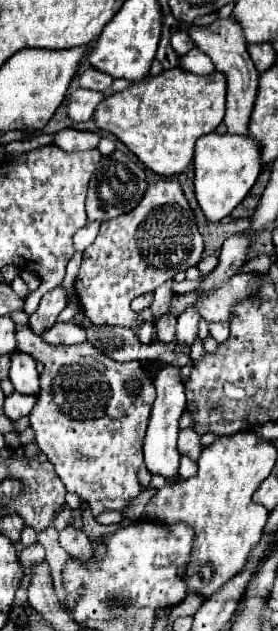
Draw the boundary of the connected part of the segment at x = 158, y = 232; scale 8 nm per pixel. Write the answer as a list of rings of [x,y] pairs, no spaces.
[[[158,181],[152,183],[138,207],[134,207],[130,213],[120,215],[112,221],[104,221],[100,225],[100,233],[96,241],[84,251],[82,267],[74,283],[74,291],[78,295],[80,307],[90,317],[94,325],[110,325],[110,327],[128,327],[137,336],[139,327],[143,320],[153,321],[153,314],[150,308],[136,313],[130,309],[130,301],[138,295],[144,295],[148,291],[154,291],[164,281],[172,279],[178,271],[186,271],[188,267],[196,265],[202,259],[202,235],[198,233],[196,223],[190,219],[190,205],[176,181]]]

